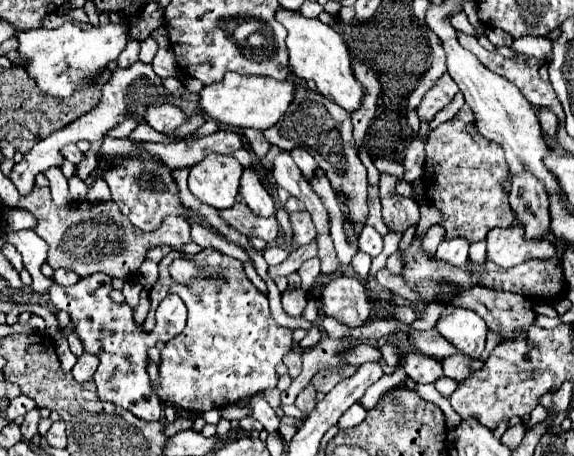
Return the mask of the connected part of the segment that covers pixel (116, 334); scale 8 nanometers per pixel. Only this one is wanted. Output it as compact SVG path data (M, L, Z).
M91 274L75 282L73 286L51 284L49 300L55 308L65 310L71 316L77 338L83 342L85 352L95 354L99 358L99 368L93 376L97 384L97 394L101 400L113 402L137 418L143 420L161 420L163 406L157 398L149 374L147 374L147 350L155 346L155 332L141 330L133 320L133 310L127 304L115 304L111 298L111 278L105 274Z

